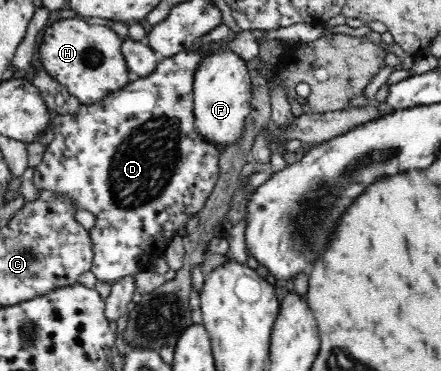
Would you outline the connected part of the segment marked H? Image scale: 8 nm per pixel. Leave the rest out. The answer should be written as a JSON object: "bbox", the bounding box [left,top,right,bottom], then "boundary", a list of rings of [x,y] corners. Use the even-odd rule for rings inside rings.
{"bbox":[38,17,131,104],"boundary":[[[80,17],[61,19],[46,26],[40,36],[38,57],[46,74],[61,83],[83,104],[91,104],[124,87],[131,80],[120,35],[105,25],[90,25]]]}

